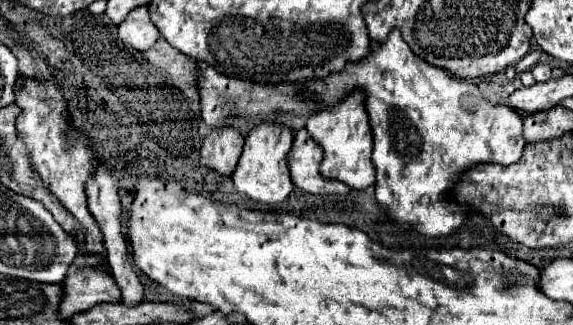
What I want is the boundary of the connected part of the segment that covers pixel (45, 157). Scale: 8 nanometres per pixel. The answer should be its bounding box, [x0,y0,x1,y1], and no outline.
[16,76,104,254]

